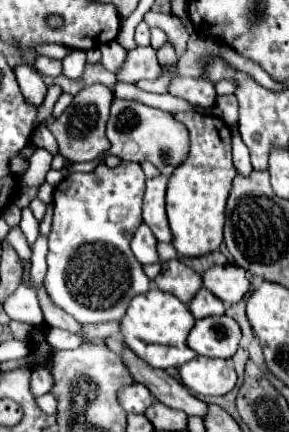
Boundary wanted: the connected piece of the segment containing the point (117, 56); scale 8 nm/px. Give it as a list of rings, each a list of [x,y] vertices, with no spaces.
[[[116,40],[110,42],[110,44],[104,44],[104,46],[100,48],[100,52],[102,52],[100,64],[102,64],[106,70],[110,70],[110,72],[116,72],[116,70],[122,66],[124,58],[126,58],[126,50],[124,50]]]

